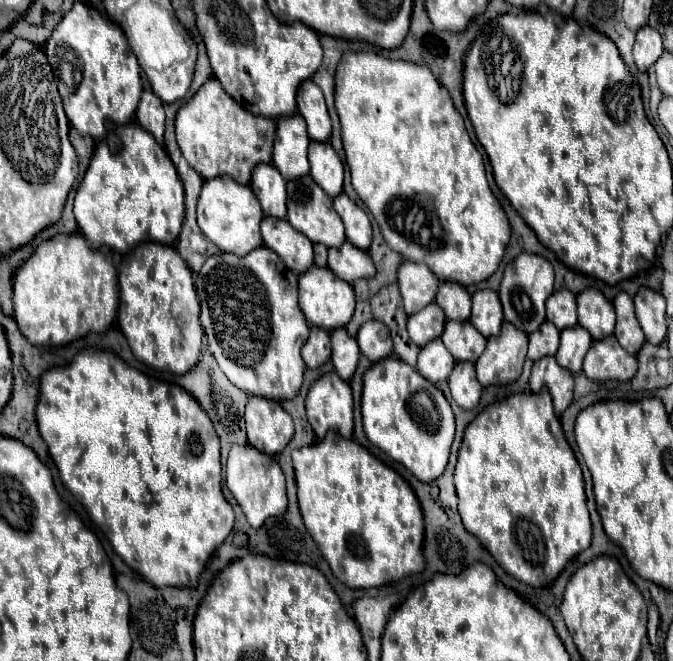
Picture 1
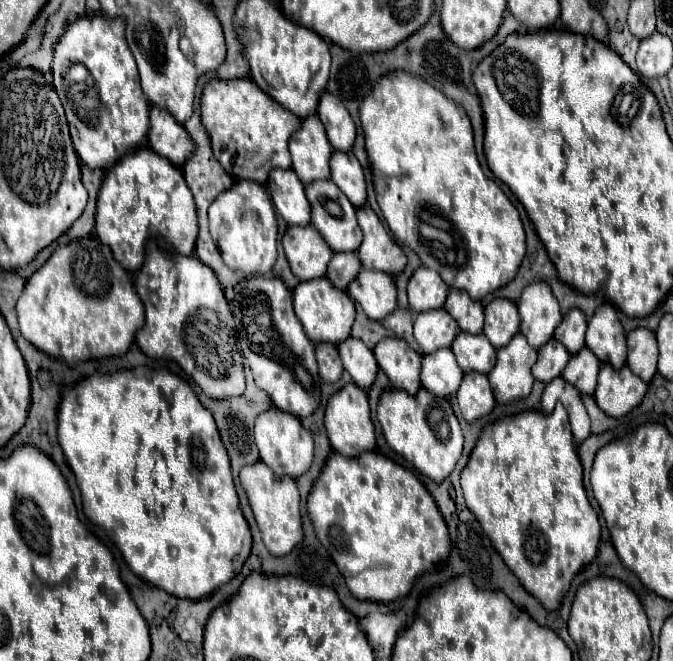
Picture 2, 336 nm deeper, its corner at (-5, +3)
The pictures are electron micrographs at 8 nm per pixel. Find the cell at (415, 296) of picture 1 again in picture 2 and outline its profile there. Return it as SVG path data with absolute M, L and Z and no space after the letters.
M421 265L409 279L407 293L409 293L409 305L417 313L421 313L431 309L443 309L449 287L443 283L443 279L435 271Z

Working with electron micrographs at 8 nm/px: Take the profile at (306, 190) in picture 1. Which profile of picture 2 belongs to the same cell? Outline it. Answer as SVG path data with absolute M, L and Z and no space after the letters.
M329 179L313 181L307 185L307 199L311 203L311 225L321 233L333 253L341 251L357 251L361 245L361 229L357 225L355 207L347 201L345 193Z

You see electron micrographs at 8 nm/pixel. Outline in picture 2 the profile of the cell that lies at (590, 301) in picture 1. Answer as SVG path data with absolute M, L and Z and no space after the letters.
M601 305L589 319L585 345L595 353L601 363L609 363L613 369L621 369L627 359L625 331L611 305Z

